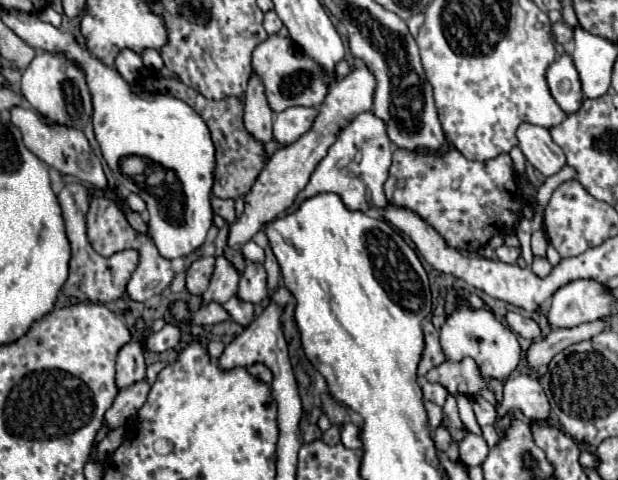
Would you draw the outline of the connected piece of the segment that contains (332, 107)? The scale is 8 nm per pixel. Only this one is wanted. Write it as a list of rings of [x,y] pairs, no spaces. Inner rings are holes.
[[[362,65],[358,69],[352,69],[344,79],[340,79],[334,87],[330,87],[330,91],[328,91],[328,95],[326,95],[326,99],[324,99],[324,103],[320,107],[320,113],[318,113],[312,129],[304,137],[300,137],[296,143],[276,151],[270,157],[268,165],[258,175],[256,183],[252,185],[250,193],[244,199],[246,201],[244,215],[230,227],[228,245],[244,245],[244,243],[248,243],[270,221],[280,217],[284,209],[292,207],[292,201],[308,185],[314,169],[326,157],[328,147],[336,141],[338,133],[344,127],[348,127],[350,121],[354,121],[360,113],[372,111],[374,91],[376,91],[376,77],[366,65]]]

